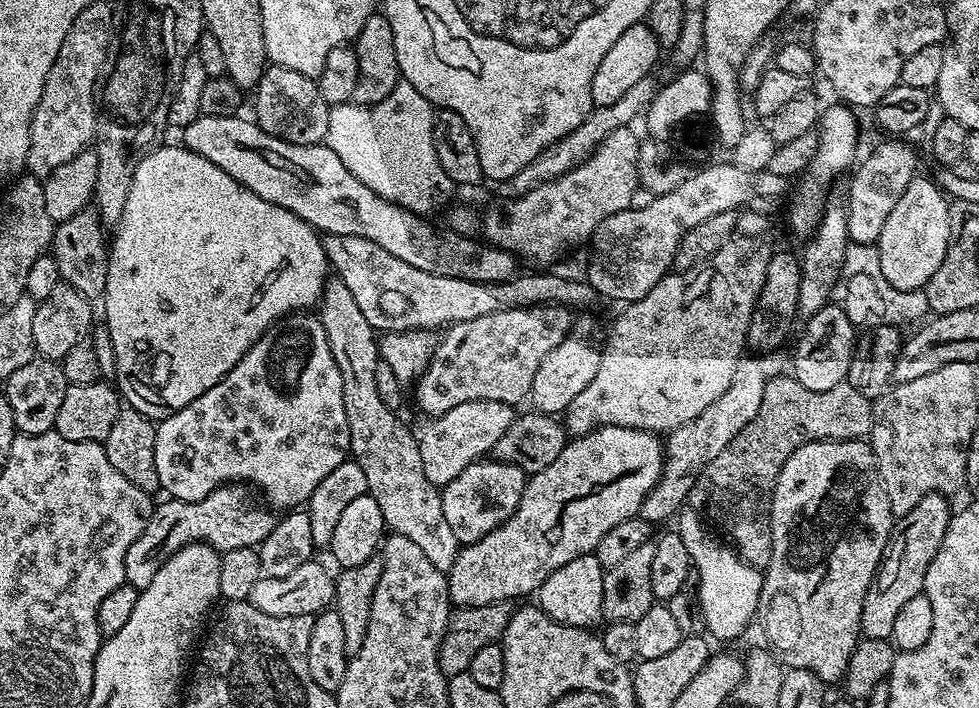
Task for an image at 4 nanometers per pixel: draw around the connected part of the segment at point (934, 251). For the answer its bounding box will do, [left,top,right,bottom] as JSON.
[878,174,950,292]

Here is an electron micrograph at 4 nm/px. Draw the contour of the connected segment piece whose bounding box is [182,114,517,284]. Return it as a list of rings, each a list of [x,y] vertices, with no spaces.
[[[201,114],[182,129],[183,147],[194,154],[202,154],[202,158],[226,170],[226,174],[246,186],[246,190],[254,190],[258,198],[266,198],[266,202],[290,210],[324,236],[370,238],[370,242],[382,246],[382,250],[390,250],[394,258],[418,266],[418,270],[426,270],[435,276],[466,278],[479,284],[499,284],[502,280],[512,279],[517,271],[517,257],[505,248],[472,236],[459,236],[443,227],[435,228],[424,221],[427,219],[423,215],[409,212],[407,208],[374,194],[374,190],[358,182],[358,178],[342,166],[342,158],[338,158],[327,143],[282,142],[266,134],[266,130],[256,125],[255,119],[243,120],[242,117],[240,114]]]

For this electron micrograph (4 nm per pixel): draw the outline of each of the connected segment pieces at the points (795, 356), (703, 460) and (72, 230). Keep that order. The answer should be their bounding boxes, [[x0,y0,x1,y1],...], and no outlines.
[[791,302,858,390],[640,359,770,522],[50,206,110,302]]

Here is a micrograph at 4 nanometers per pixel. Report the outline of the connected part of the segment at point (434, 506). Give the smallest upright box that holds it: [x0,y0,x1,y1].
[318,274,462,574]

